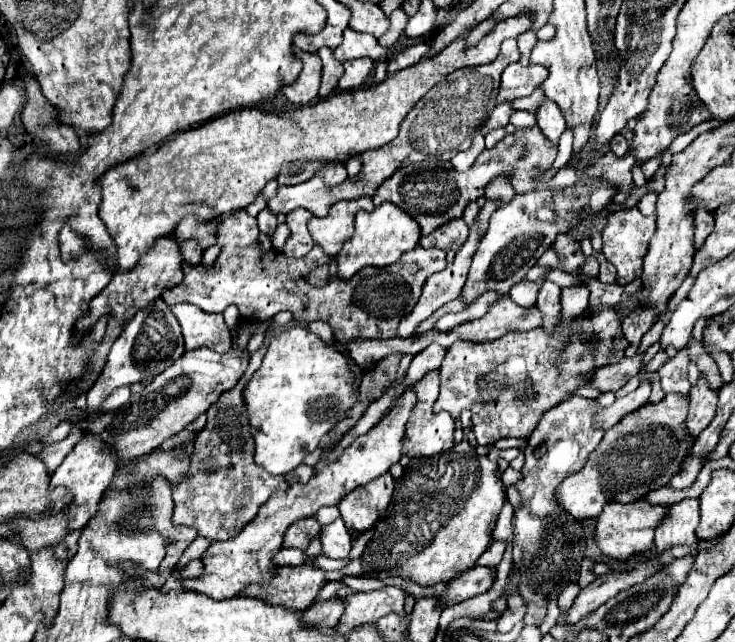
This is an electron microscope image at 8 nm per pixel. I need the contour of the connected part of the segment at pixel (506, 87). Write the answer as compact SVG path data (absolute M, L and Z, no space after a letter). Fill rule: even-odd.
M512 63L508 69L504 69L502 73L502 83L500 83L500 93L498 93L498 103L504 101L512 101L516 97L528 97L532 95L532 91L544 83L546 79L546 71L540 65L529 65L525 71L522 65Z

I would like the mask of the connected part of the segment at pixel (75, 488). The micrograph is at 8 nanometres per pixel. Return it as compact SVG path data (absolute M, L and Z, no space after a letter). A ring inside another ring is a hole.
M84 435L80 439L80 443L74 447L74 451L62 461L62 465L54 471L52 479L50 479L50 487L58 487L58 485L66 485L72 493L72 501L68 503L66 507L66 517L70 521L70 527L68 527L68 533L74 531L74 529L80 529L86 525L86 521L98 511L98 503L104 495L104 491L108 489L108 483L112 481L114 473L116 473L116 463L118 459L108 453L108 451L100 451L104 445L92 437L92 435Z

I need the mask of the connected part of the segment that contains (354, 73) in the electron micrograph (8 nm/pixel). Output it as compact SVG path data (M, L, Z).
M352 59L352 63L344 63L344 75L340 79L340 89L358 89L374 67L372 59Z

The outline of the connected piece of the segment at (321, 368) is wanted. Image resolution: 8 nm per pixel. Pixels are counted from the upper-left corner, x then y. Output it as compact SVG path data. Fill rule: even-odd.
M294 325L272 337L260 369L244 387L244 403L256 445L256 463L274 475L296 469L304 457L318 447L320 437L356 403L350 381L352 373L346 365L346 357L304 325Z

